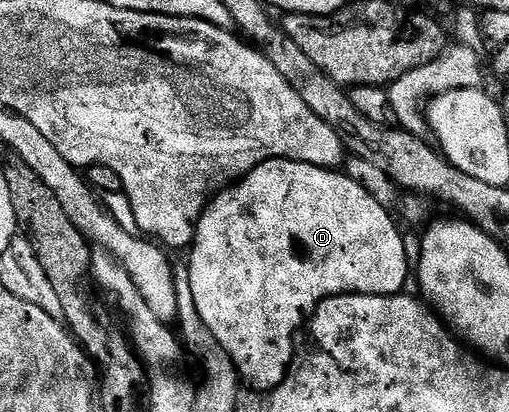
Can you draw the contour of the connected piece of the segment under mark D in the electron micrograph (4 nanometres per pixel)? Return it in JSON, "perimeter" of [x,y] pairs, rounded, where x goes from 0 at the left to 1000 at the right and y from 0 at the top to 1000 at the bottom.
{"perimeter":[[[534,383],[513,403],[501,403],[470,442],[458,442],[454,451],[434,461],[409,493],[385,546],[385,570],[373,600],[377,619],[365,629],[373,660],[373,701],[381,709],[381,738],[389,738],[389,767],[397,767],[397,777],[405,777],[405,796],[413,796],[415,828],[426,830],[422,837],[452,871],[477,934],[481,927],[503,947],[527,951],[558,917],[578,874],[574,818],[587,801],[591,808],[593,794],[621,760],[621,743],[633,726],[652,723],[658,714],[766,716],[788,711],[796,701],[794,692],[802,684],[802,607],[794,600],[794,578],[786,570],[776,534],[762,519],[768,519],[764,502],[743,495],[743,485],[735,485],[735,476],[727,476],[727,466],[719,466],[719,456],[684,430],[682,420],[660,408],[580,393],[568,383]]]}

